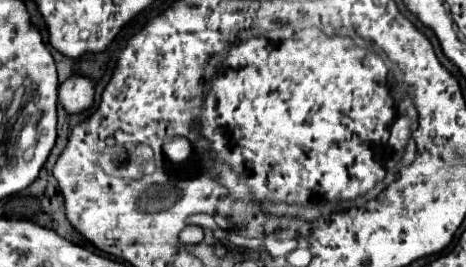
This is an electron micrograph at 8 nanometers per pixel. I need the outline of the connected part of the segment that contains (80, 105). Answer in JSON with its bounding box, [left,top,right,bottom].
[58,73,94,113]

